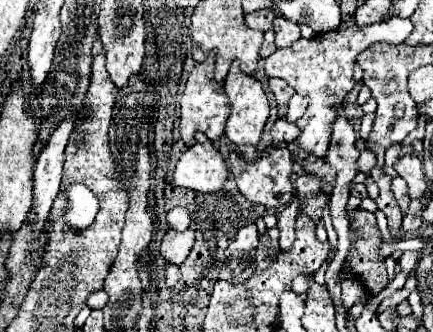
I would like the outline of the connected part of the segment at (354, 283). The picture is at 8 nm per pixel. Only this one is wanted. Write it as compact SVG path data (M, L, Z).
M345 278L341 282L343 288L343 306L351 308L355 302L359 302L365 296L365 288L361 286L359 278Z

